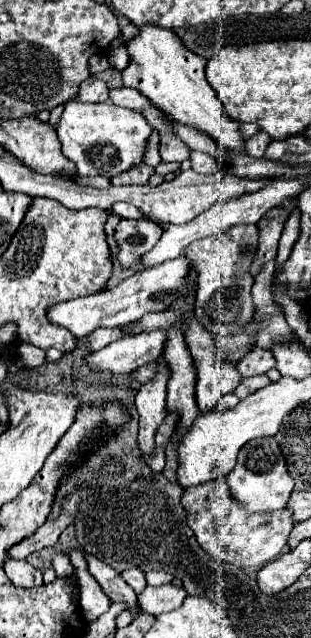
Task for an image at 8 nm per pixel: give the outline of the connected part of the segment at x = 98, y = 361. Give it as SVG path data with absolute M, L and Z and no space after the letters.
M152 331L146 335L130 335L118 339L116 343L110 343L110 347L104 347L102 351L88 355L86 363L100 371L128 375L138 367L160 359L164 345L166 333L162 331Z

